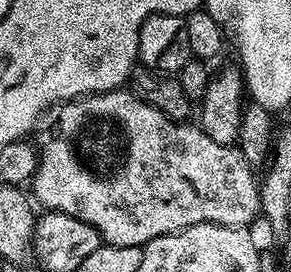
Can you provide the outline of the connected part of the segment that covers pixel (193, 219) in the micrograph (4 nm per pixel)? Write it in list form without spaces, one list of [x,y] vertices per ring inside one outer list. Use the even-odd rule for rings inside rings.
[[[122,88],[120,90],[108,90],[102,94],[87,94],[84,98],[75,98],[72,102],[66,102],[56,111],[57,123],[53,126],[53,131],[49,134],[49,139],[45,143],[40,143],[39,157],[37,160],[37,171],[33,173],[31,187],[33,186],[32,197],[45,205],[46,211],[58,210],[67,216],[75,216],[91,228],[99,232],[102,243],[106,246],[140,246],[145,247],[151,240],[159,236],[174,234],[180,230],[191,228],[195,224],[210,222],[220,226],[239,226],[242,228],[252,227],[252,222],[259,218],[261,214],[261,191],[259,189],[259,178],[254,167],[243,156],[243,152],[236,145],[218,144],[211,140],[207,132],[203,132],[200,125],[194,124],[189,120],[178,120],[169,118],[159,108],[147,104],[134,94],[132,89]]]

